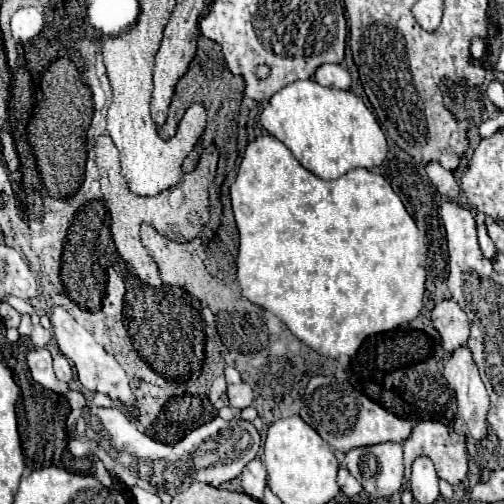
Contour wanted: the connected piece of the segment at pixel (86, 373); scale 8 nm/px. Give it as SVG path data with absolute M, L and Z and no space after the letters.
M55 307L53 313L51 313L51 325L53 325L53 335L57 339L57 345L61 349L61 353L75 365L77 369L77 375L79 375L79 383L83 385L85 391L91 391L91 393L103 393L115 401L121 401L125 409L133 411L137 409L137 397L131 389L131 383L129 383L129 377L127 373L123 371L123 367L117 363L117 359L113 355L109 355L97 341L95 337L83 329L65 309L61 307Z

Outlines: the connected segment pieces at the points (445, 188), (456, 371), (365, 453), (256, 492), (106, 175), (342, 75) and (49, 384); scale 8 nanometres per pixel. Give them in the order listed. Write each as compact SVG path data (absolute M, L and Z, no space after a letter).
M431 161L431 163L425 165L425 171L427 171L431 183L435 185L435 189L441 195L445 195L449 199L455 199L459 195L459 183L455 181L455 177L453 177L453 173L449 169L441 167L441 163Z
M461 345L453 351L451 359L445 363L443 371L449 387L453 387L459 413L463 415L469 433L479 441L487 435L485 415L489 411L489 397L483 381L479 379L477 365L467 345Z
M399 443L357 447L345 455L343 465L371 497L389 499L403 485L403 447Z
M255 457L251 463L245 465L243 473L241 473L241 483L243 483L243 489L249 497L261 501L263 499L263 489L267 487L267 471L265 471L265 465L261 463L259 457Z
M101 135L97 139L95 161L97 161L99 175L101 175L103 199L105 199L105 205L109 209L109 215L111 215L111 235L113 235L115 247L117 247L119 255L137 271L139 279L145 281L147 285L161 287L161 277L159 277L159 271L153 263L153 259L147 257L147 251L145 251L143 243L139 241L139 225L151 223L159 233L163 233L163 237L167 237L171 241L195 239L199 235L199 231L203 229L203 225L209 221L208 188L217 170L218 160L219 153L215 146L211 145L204 150L197 167L191 173L185 173L177 187L171 187L171 189L153 197L139 197L139 195L133 195L129 191L127 181L121 175L119 153L117 153L117 147L111 141L111 137Z
M321 65L315 71L315 81L323 87L335 89L351 89L351 75L343 65Z
M33 349L27 353L27 365L31 371L31 377L41 383L45 389L51 389L55 393L67 395L69 387L67 383L61 383L51 367L51 353L47 349Z

